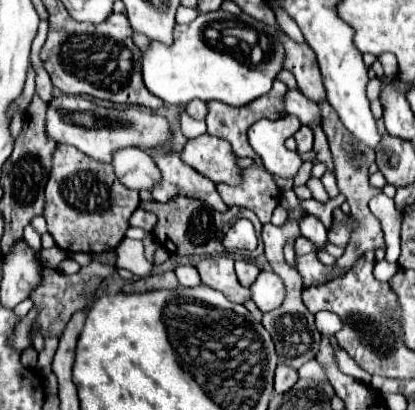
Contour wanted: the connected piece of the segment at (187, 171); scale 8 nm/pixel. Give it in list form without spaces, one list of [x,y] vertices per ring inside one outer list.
[[[149,150],[149,156],[155,158],[159,170],[161,170],[161,182],[151,190],[153,198],[157,202],[169,202],[177,196],[187,196],[205,202],[217,212],[227,212],[229,208],[225,202],[221,202],[221,196],[215,190],[215,184],[197,174],[191,166],[185,166],[177,152],[167,154],[161,150]]]

